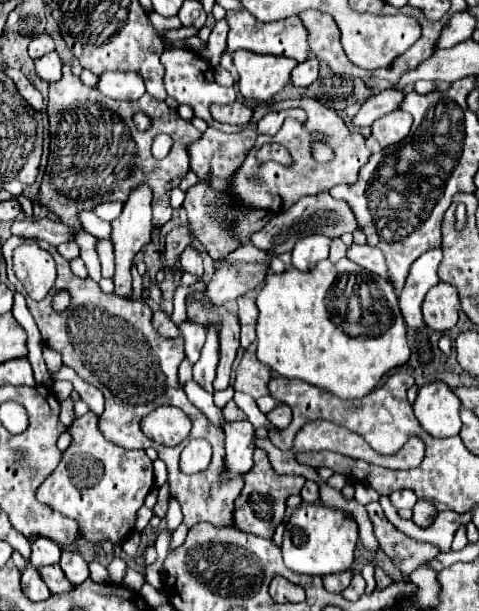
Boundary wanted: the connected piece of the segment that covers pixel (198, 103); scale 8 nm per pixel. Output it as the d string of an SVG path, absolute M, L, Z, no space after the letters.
M169 49L161 55L161 63L165 67L165 89L167 95L177 99L177 103L187 103L191 105L195 117L207 121L209 127L217 127L221 129L219 123L213 121L211 113L209 113L209 105L229 104L236 100L236 93L233 87L221 87L215 83L213 77L213 67L209 65L209 61L205 61L201 55L187 51L187 49Z

